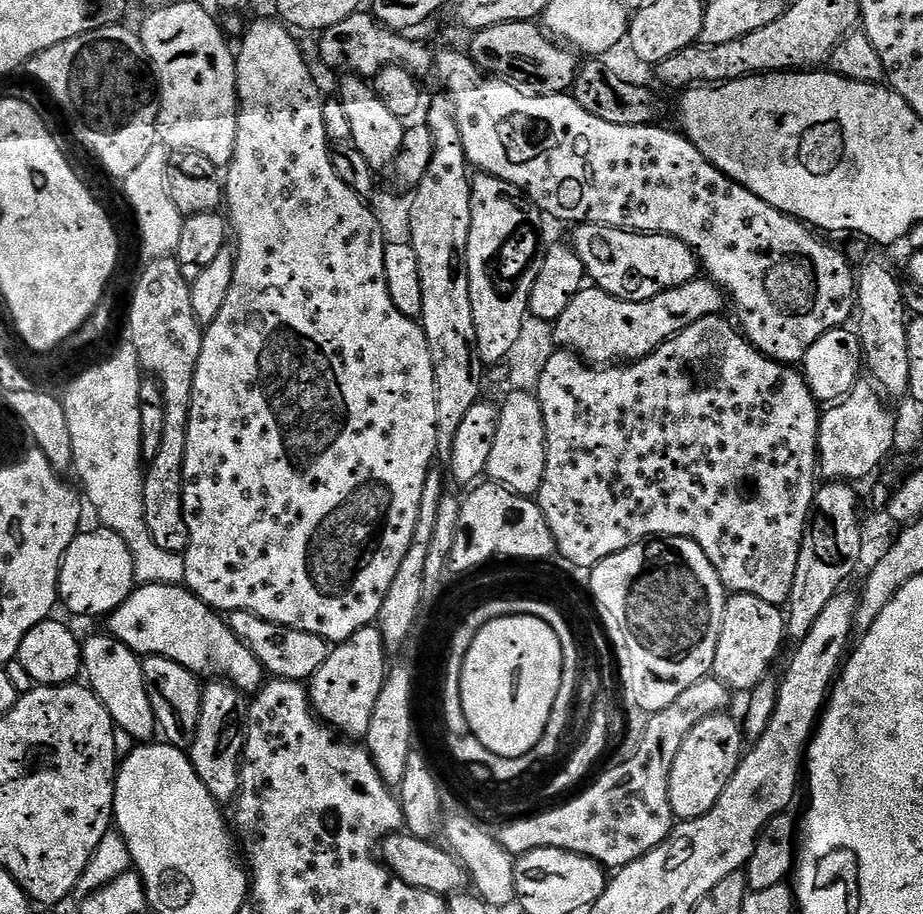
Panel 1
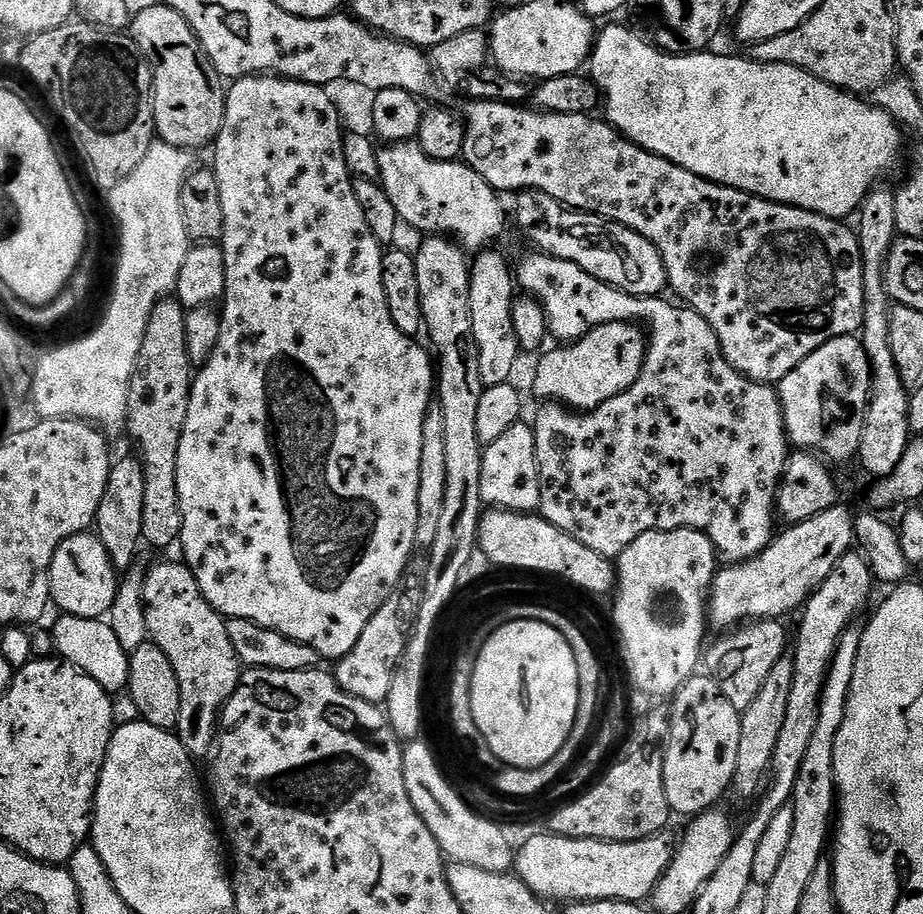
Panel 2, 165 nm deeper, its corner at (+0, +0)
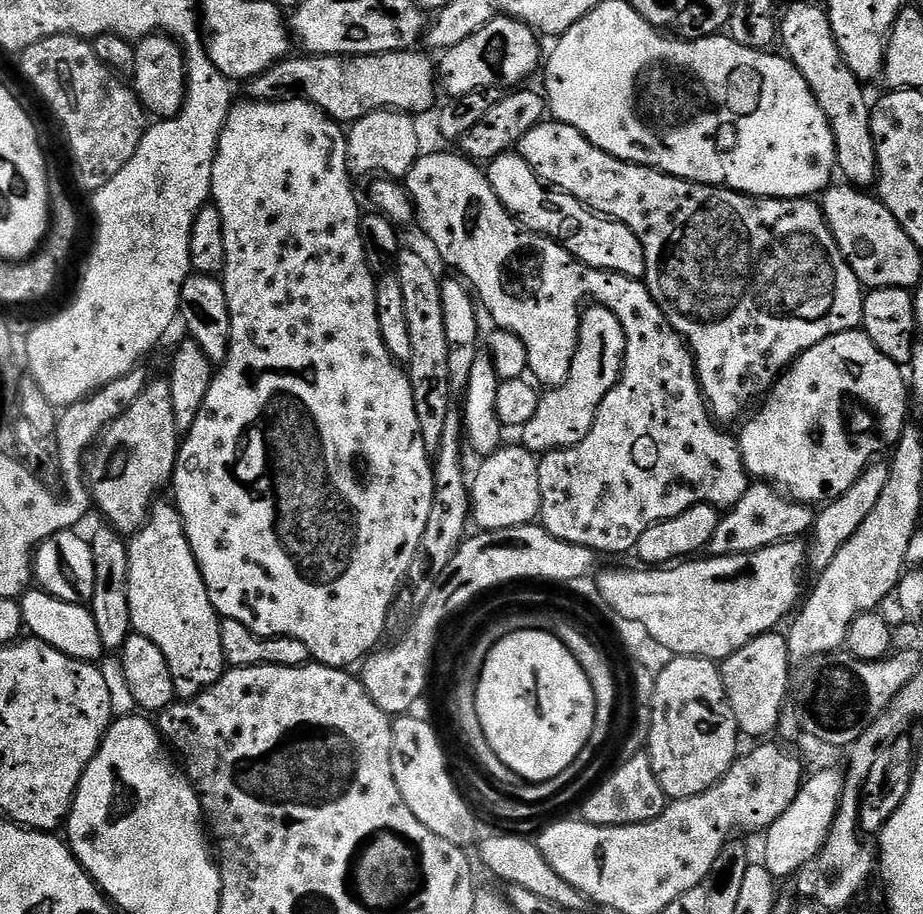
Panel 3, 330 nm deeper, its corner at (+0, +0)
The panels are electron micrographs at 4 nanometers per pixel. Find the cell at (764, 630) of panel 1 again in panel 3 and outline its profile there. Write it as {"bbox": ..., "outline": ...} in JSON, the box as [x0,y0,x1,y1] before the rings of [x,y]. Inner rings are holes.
{"bbox":[719,630,794,738],"outline":[[[773,630],[746,642],[742,650],[730,654],[719,665],[720,677],[726,690],[730,710],[741,733],[756,738],[768,738],[780,726],[780,715],[790,700],[790,685],[794,665],[788,657],[787,635]],[[780,635],[780,636],[779,636]],[[785,703],[785,704],[784,704]]]}

